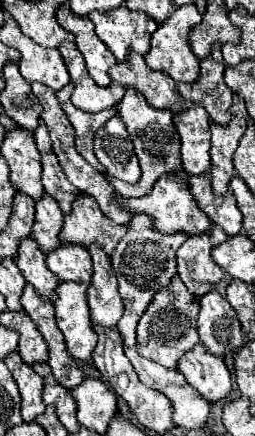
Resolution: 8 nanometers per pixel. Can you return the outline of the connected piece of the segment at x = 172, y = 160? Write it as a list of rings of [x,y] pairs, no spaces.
[[[128,88],[122,102],[118,104],[118,116],[126,124],[130,138],[136,146],[136,156],[142,166],[142,178],[138,184],[129,184],[117,178],[105,175],[118,194],[130,196],[130,198],[140,198],[150,194],[154,182],[164,176],[164,174],[178,174],[182,172],[182,162],[180,162],[180,134],[172,122],[172,112],[170,110],[156,110],[144,102],[144,96],[136,92],[134,88]]]

